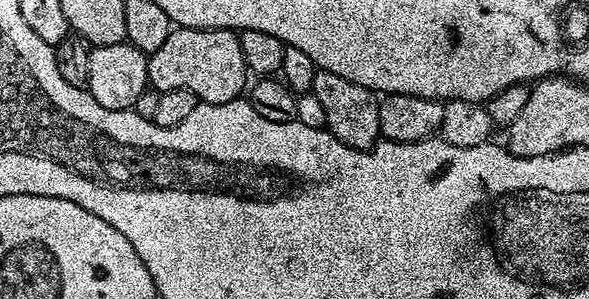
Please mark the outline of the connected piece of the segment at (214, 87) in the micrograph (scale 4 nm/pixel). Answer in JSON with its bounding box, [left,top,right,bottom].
[148,27,248,104]

